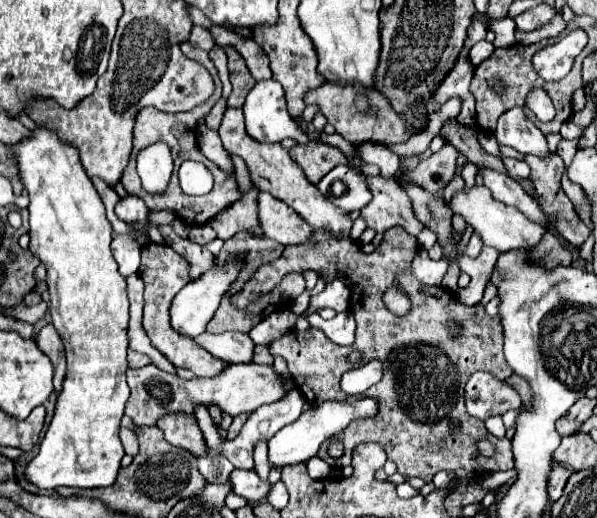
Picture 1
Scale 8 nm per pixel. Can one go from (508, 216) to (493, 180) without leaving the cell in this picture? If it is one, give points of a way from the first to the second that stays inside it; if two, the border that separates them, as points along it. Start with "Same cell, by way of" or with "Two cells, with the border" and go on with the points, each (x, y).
Two cells, with the border (488, 194), (491, 198), (504, 205), (517, 207), (522, 213), (526, 214), (526, 217), (547, 228)

